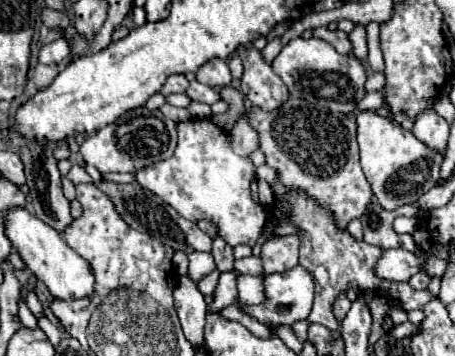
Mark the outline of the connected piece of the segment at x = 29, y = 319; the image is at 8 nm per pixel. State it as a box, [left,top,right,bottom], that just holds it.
[19,299,37,327]

